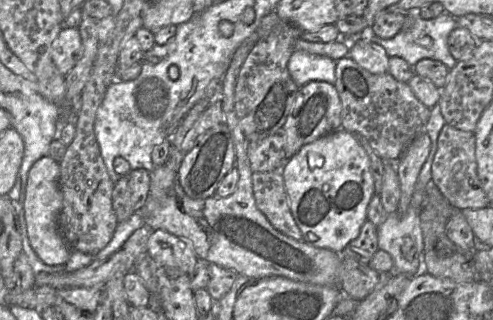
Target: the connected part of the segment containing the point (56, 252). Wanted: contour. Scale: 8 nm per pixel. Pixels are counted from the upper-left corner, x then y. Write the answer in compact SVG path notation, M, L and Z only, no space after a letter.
M44 156L31 167L26 186L23 207L18 201L16 205L24 214L27 236L30 245L39 259L47 265L65 265L72 250L64 239L59 227L59 214L62 209L63 197L59 187L60 164L50 156Z

